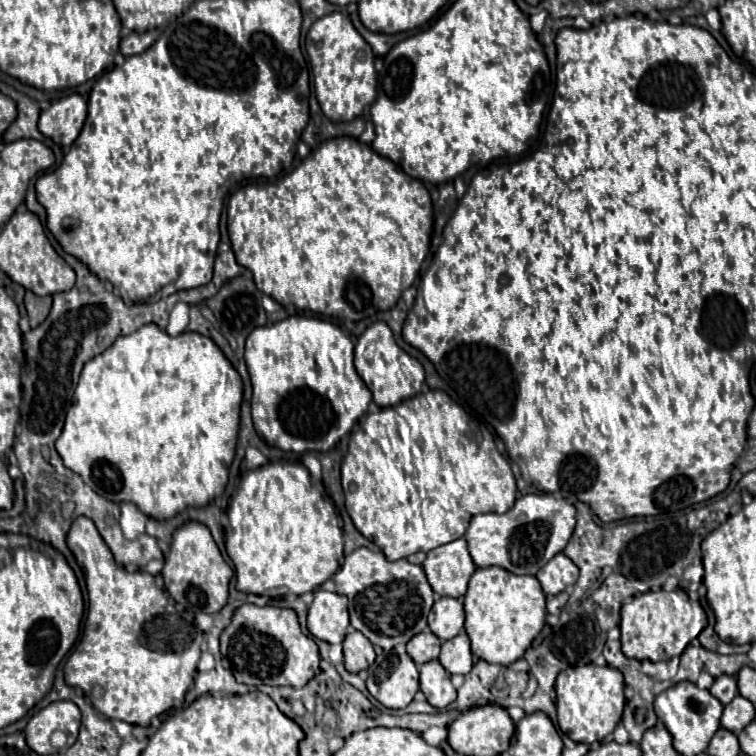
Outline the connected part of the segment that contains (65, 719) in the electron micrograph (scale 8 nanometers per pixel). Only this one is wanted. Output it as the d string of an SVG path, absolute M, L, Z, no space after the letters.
M54 701L34 715L26 729L26 741L32 751L38 755L52 755L56 749L50 745L50 735L54 731L64 731L68 735L68 747L78 739L80 729L80 711L72 701Z

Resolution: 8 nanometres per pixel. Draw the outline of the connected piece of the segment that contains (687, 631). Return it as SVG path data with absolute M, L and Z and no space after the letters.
M681 588L666 593L666 591L648 591L642 595L636 595L630 603L622 605L620 611L620 632L621 632L621 650L624 651L626 657L638 659L638 661L664 661L664 659L672 659L678 657L686 645L693 639L697 638L701 631L708 625L706 614L698 601L690 599L687 593Z

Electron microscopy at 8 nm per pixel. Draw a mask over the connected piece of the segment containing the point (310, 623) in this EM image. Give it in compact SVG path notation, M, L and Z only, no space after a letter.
M324 589L314 591L314 601L308 608L307 628L312 637L326 643L342 643L348 629L348 599Z

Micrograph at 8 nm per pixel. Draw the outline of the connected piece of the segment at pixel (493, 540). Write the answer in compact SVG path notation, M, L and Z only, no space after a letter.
M532 493L518 497L514 507L502 515L482 513L472 517L464 539L478 567L502 567L516 575L536 575L554 555L562 553L576 525L574 505L560 501L548 493Z

